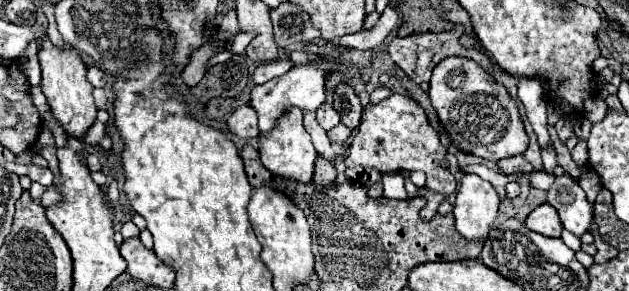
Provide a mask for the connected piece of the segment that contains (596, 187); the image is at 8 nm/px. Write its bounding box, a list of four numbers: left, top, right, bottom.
[580,169,602,203]

